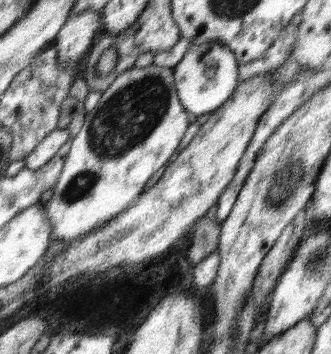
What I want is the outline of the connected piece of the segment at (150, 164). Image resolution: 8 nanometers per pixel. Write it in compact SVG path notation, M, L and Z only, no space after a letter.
M155 64L148 65L146 67L133 66L121 73L120 76L115 78L115 81L102 92L102 96L95 106L95 109L86 112L84 119L84 124L79 130L79 133L75 135L70 141L70 151L66 156L64 166L62 167L62 172L59 174L57 183L54 185L53 196L46 202L43 203L46 209L46 216L50 221L52 232L50 233L50 241L55 240L70 242L73 238L79 237L82 233L89 233L89 231L107 223L107 221L113 219L121 211L124 211L131 205L131 203L139 197L143 192L143 188L147 185L147 181L151 179L152 175L155 175L157 171L160 171L164 165L167 165L167 161L171 159L172 155L179 149L179 142L183 139L185 132L187 131L189 125L189 113L180 104L180 99L178 98L173 69L167 67L155 66Z

